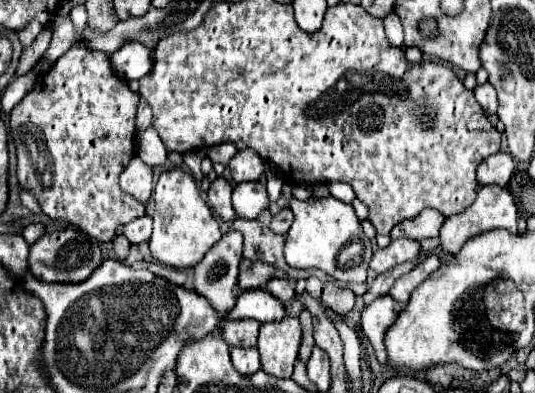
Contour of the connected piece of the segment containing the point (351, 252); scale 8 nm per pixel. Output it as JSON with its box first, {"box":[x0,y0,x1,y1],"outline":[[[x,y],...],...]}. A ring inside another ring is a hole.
{"box":[282,183,372,283],"outline":[[[284,183],[282,196],[288,201],[294,213],[294,223],[288,229],[286,243],[284,243],[286,263],[298,269],[310,269],[310,267],[322,269],[324,273],[328,273],[338,281],[364,283],[372,249],[370,249],[370,241],[362,233],[354,209],[336,197],[322,197],[322,199],[310,197],[306,201],[299,201],[292,197],[290,189],[285,186],[291,185]]]}

